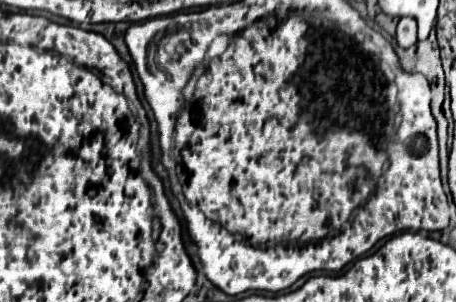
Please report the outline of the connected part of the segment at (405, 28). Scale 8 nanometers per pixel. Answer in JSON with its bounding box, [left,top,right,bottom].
[395,16,417,48]

